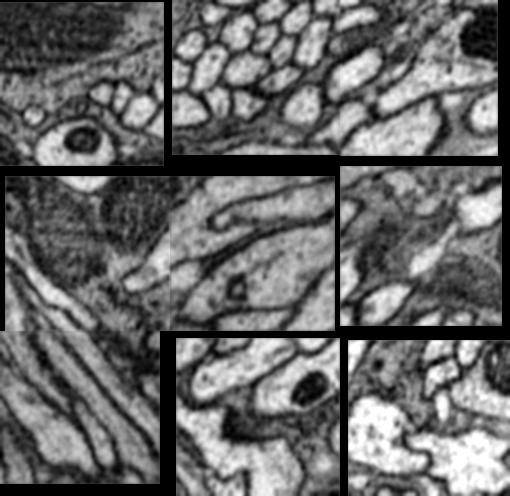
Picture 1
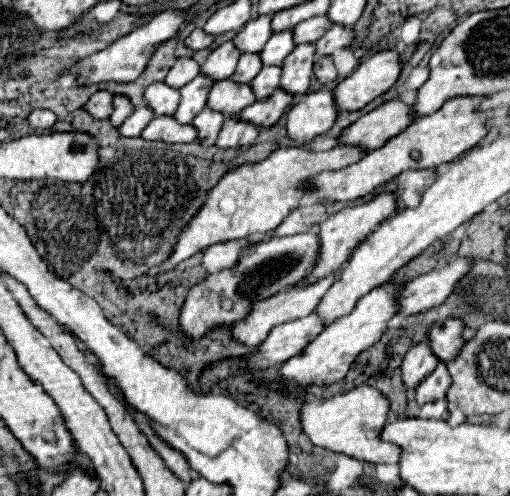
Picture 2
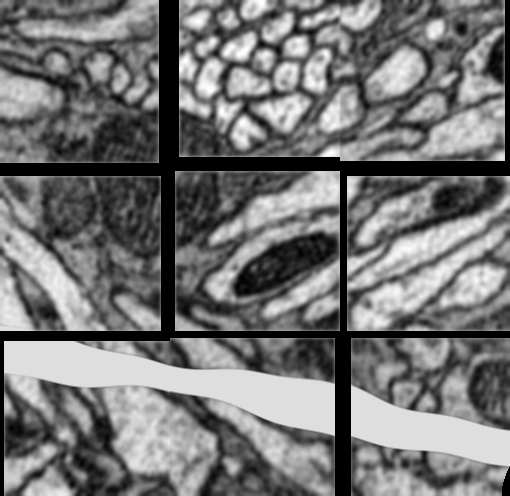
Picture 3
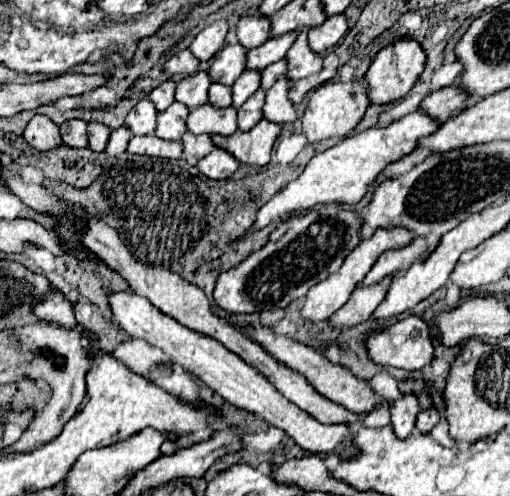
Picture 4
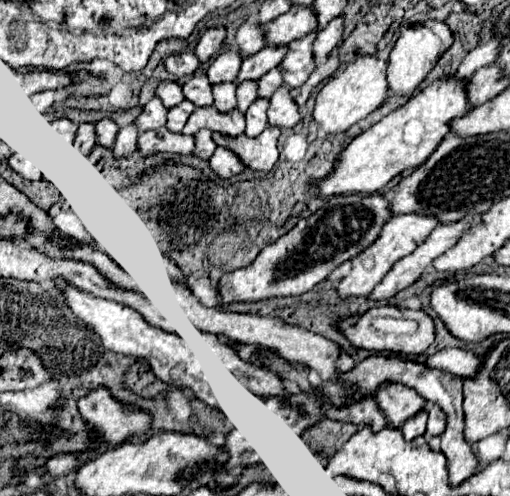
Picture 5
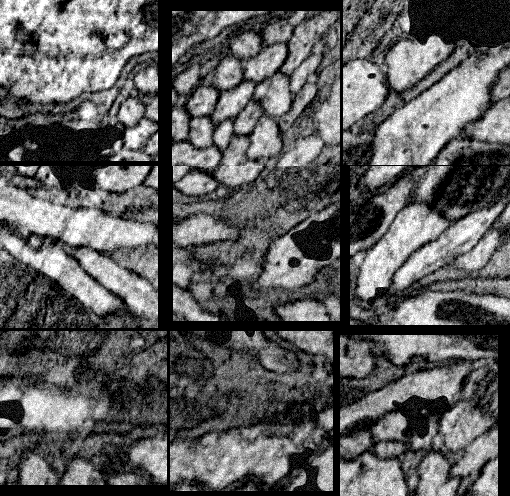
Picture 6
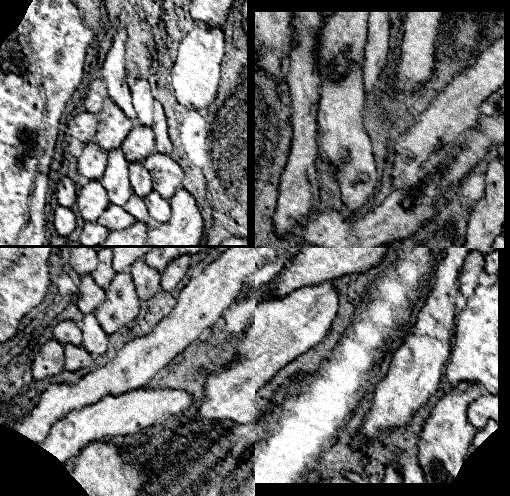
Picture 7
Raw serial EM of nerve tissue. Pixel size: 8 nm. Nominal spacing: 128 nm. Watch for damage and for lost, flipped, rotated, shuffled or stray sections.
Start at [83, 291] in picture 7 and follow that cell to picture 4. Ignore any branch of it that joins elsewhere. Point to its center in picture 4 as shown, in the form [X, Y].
[143, 119]

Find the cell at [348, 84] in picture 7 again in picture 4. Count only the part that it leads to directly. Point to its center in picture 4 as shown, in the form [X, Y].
[322, 300]

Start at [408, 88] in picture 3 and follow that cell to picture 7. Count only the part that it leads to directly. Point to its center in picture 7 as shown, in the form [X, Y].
[213, 2]

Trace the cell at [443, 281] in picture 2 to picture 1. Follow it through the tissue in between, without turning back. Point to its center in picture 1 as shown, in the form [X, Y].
[381, 305]

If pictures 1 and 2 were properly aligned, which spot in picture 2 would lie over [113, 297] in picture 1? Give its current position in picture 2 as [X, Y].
[109, 288]

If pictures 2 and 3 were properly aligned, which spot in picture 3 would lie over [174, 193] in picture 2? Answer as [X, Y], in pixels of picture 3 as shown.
[187, 183]

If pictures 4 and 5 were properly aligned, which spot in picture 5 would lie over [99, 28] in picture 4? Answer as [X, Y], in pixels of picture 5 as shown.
[117, 14]

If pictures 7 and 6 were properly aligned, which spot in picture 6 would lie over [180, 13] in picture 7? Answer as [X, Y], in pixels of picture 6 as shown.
[387, 44]

